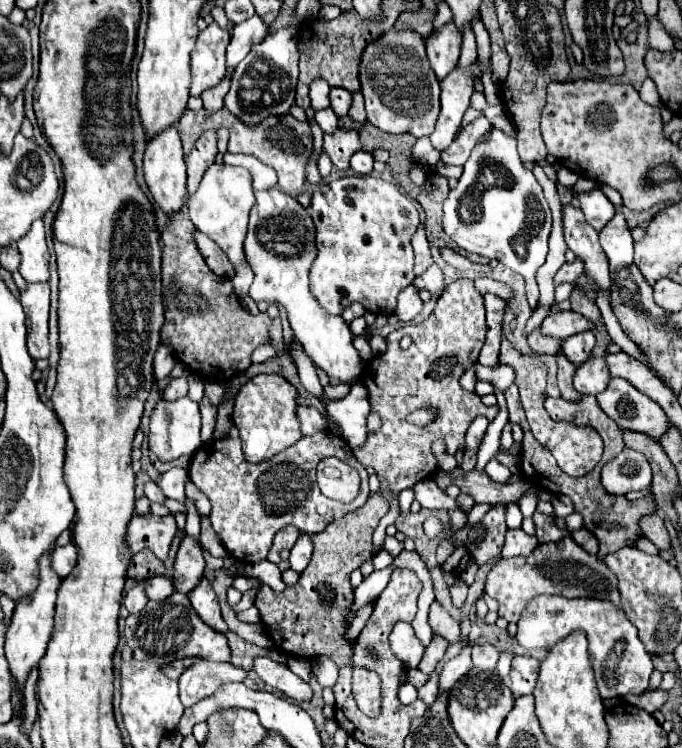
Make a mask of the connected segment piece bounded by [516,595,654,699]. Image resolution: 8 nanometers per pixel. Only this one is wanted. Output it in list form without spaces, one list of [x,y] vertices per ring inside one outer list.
[[[538,595],[524,609],[518,621],[518,643],[524,649],[550,649],[570,635],[570,629],[582,629],[588,637],[590,665],[602,699],[620,699],[628,693],[644,693],[650,683],[652,657],[638,639],[638,629],[628,621],[624,611],[600,599],[566,599],[560,595]]]

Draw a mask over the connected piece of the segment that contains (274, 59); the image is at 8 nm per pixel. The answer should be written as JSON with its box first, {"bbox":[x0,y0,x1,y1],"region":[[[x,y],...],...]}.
{"bbox":[224,25,298,125],"region":[[[298,25],[268,33],[264,43],[252,47],[250,55],[234,69],[230,91],[224,97],[224,107],[240,119],[244,125],[262,123],[270,115],[286,115],[294,105],[296,81],[298,81]]]}

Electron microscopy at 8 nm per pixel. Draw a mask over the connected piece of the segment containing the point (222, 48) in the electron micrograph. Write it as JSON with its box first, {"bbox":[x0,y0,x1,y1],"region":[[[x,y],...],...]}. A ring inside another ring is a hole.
{"bbox":[192,23,230,97],"region":[[[210,23],[198,33],[196,47],[192,51],[192,97],[200,97],[202,91],[216,87],[226,73],[226,47],[230,43],[228,31],[220,29],[218,23]]]}

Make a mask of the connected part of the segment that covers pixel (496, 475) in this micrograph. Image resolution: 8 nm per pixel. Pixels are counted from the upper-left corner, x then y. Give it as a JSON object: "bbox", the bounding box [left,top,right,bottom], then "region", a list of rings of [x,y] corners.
{"bbox":[486,459,510,483],"region":[[[490,459],[488,465],[486,465],[486,475],[494,481],[494,483],[506,483],[510,479],[510,469],[500,465],[496,459]]]}

